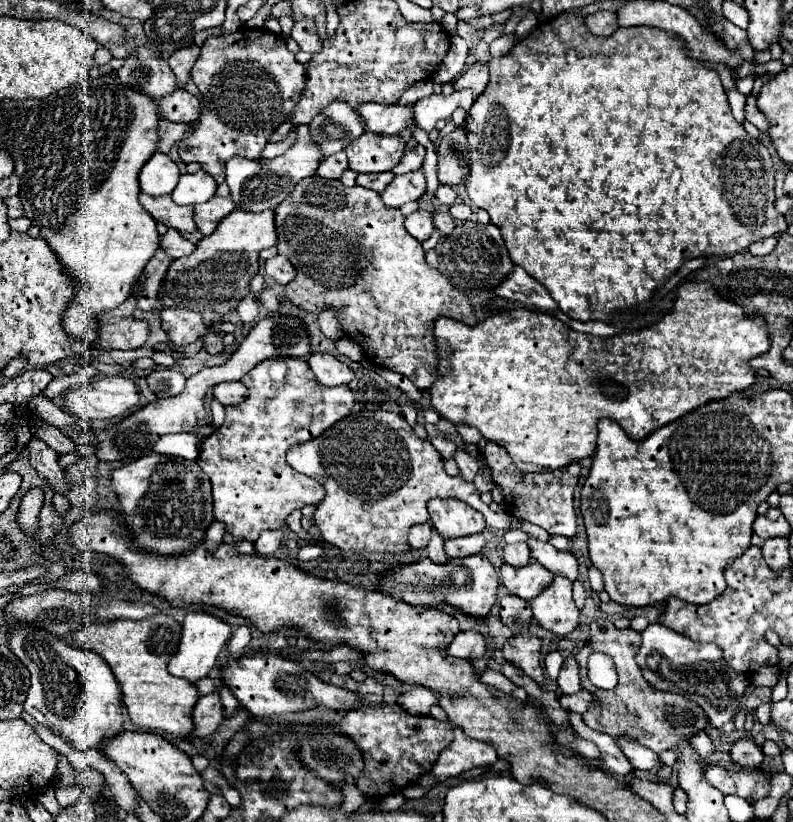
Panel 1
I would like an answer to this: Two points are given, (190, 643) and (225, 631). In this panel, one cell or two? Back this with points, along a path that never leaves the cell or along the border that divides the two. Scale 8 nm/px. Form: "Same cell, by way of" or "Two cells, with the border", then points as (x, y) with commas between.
Same cell, by way of (201, 642)

